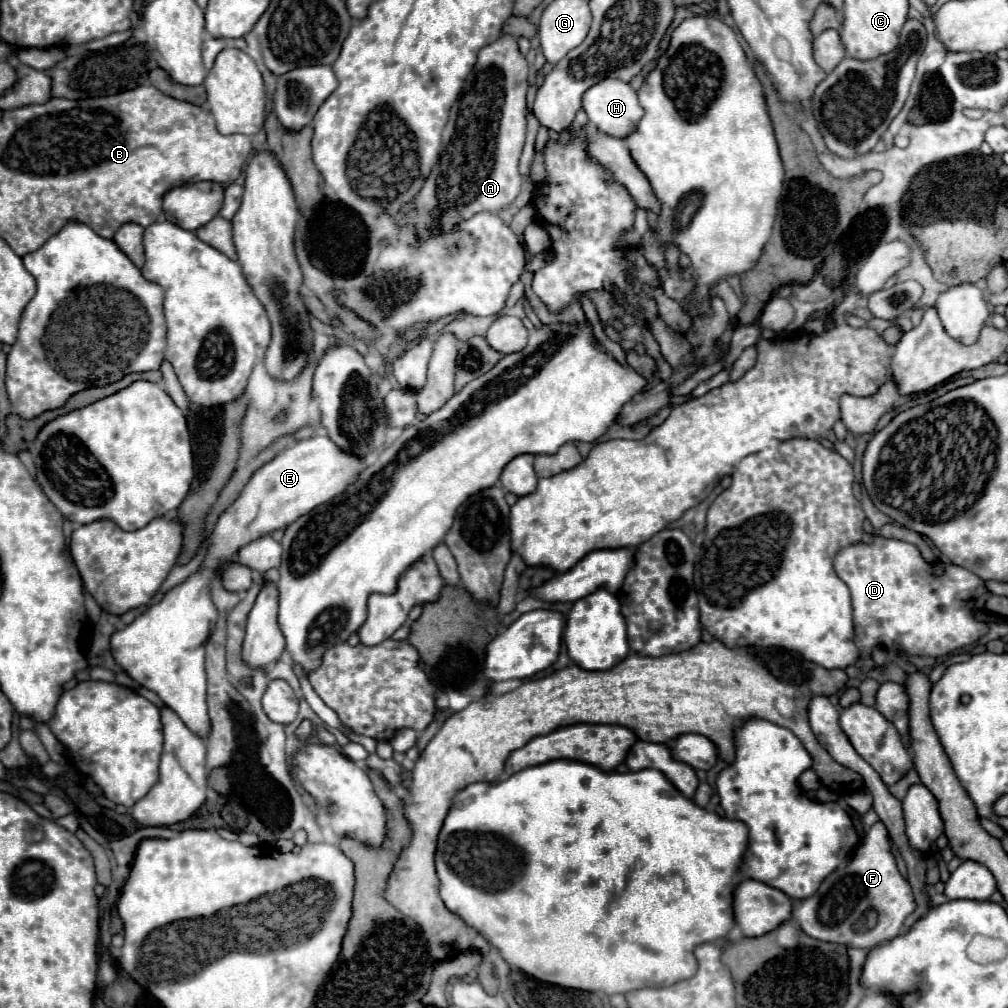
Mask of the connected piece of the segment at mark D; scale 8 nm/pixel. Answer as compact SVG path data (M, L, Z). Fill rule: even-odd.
M875 537L875 541L871 545L859 543L859 545L845 547L835 557L835 571L851 589L855 641L863 655L869 655L869 651L875 645L891 647L893 643L899 643L907 655L941 657L941 655L949 655L965 645L979 641L983 637L983 633L987 633L987 625L981 621L975 621L973 605L971 605L971 603L981 603L981 607L983 607L985 599L989 597L985 583L975 573L971 573L959 565L925 563L919 549L911 543Z

